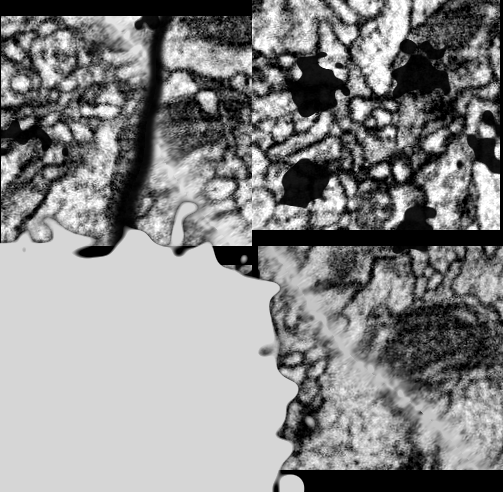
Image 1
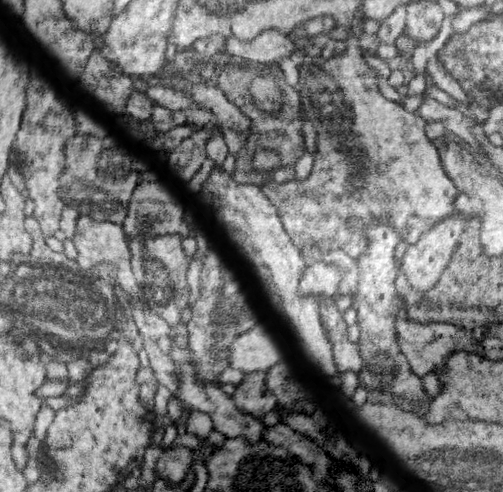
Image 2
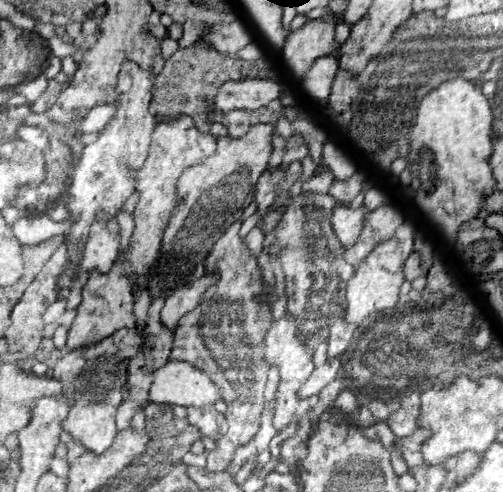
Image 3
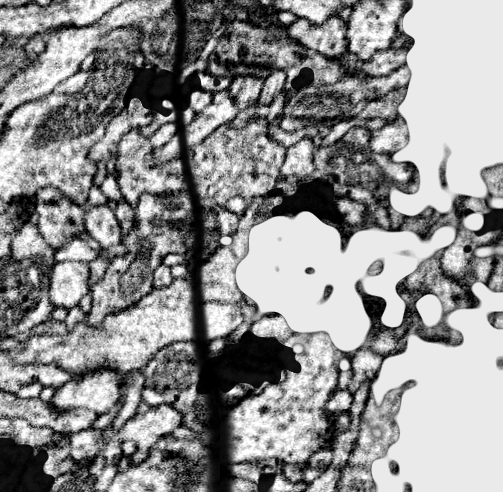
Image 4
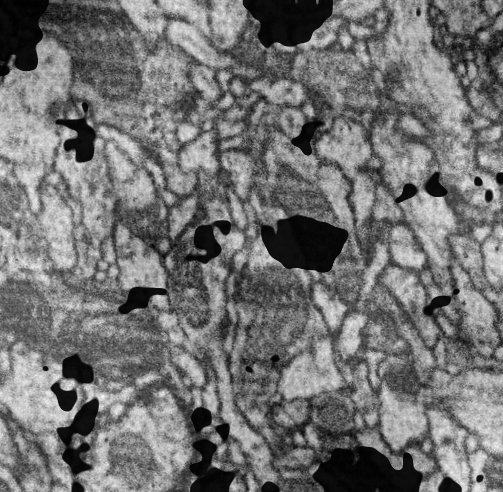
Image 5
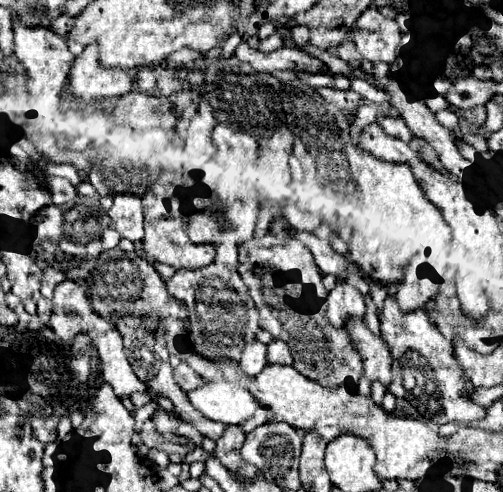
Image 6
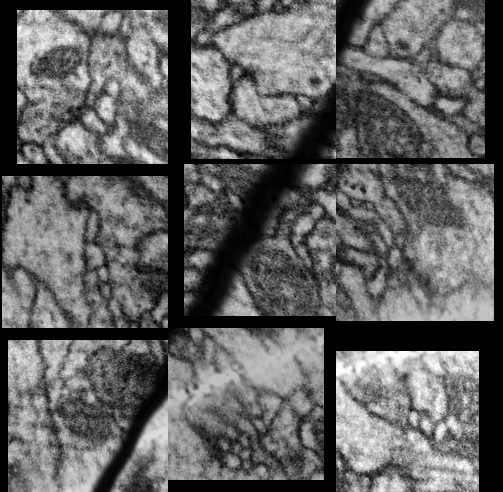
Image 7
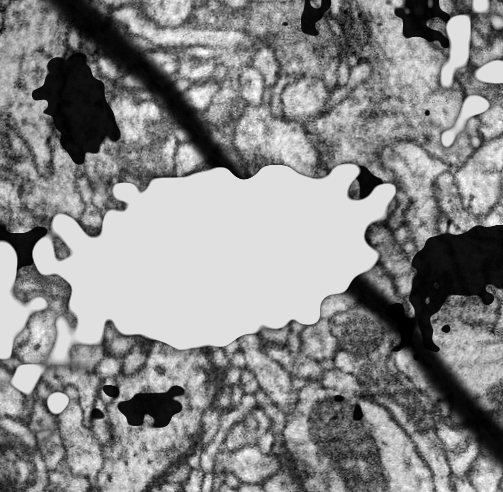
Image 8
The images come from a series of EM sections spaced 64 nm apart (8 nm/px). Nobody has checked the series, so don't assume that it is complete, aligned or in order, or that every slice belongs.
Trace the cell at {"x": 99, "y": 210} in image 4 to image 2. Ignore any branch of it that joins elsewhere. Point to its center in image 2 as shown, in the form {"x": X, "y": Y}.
{"x": 318, "y": 278}

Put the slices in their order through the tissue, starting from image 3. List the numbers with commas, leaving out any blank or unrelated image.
3, 5, 8, 2, 1, 6, 7, 4

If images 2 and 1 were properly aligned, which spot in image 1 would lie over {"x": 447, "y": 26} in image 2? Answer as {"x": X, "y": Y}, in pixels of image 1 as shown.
{"x": 26, "y": 54}

